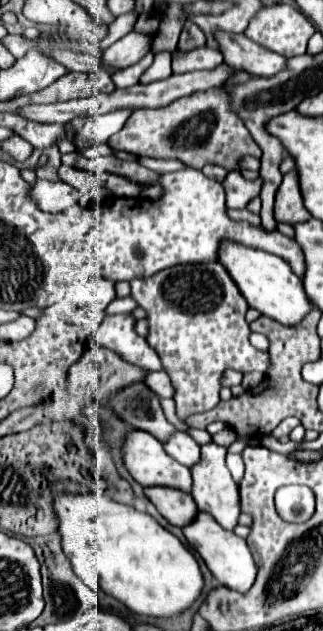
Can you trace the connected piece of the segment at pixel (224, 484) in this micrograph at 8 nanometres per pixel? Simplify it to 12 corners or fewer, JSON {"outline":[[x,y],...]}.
{"outline":[[202,446],[192,468],[200,512],[234,530],[240,496],[224,464],[226,446]]}

